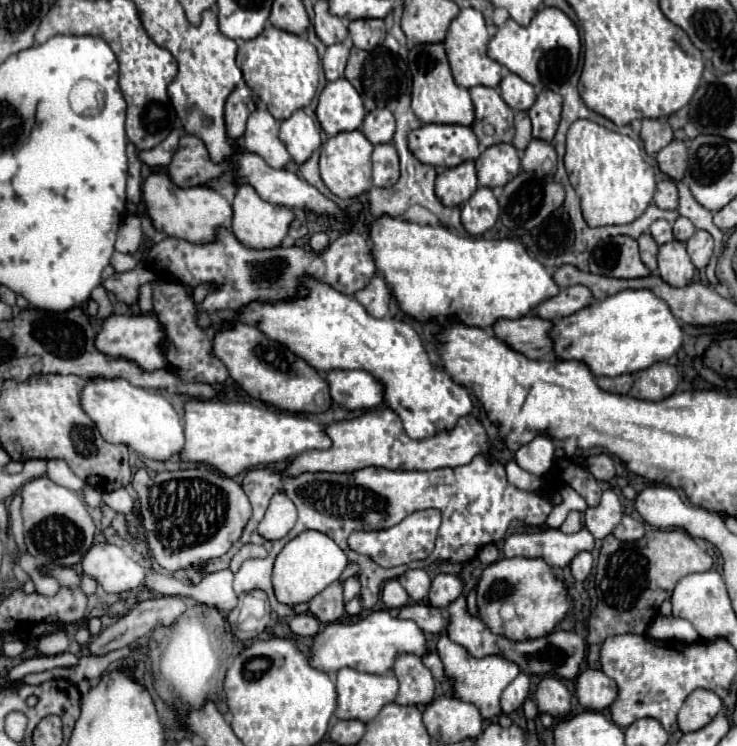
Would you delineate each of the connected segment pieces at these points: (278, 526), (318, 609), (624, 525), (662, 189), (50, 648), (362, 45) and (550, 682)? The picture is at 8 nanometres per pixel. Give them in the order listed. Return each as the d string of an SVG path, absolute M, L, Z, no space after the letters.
M279 491L271 497L269 509L263 521L259 523L259 535L263 539L281 539L293 529L295 521L297 521L297 509L293 501L283 491Z
M341 581L331 583L325 591L321 591L317 597L311 599L311 613L323 623L339 621L345 615Z
M623 517L619 527L613 531L613 535L617 539L623 539L623 541L635 541L635 539L641 539L645 535L645 529L643 529L643 523L639 523L631 517Z
M671 179L659 181L653 201L655 201L655 205L659 205L661 209L677 209L679 197L677 197L677 185L675 185L675 181L671 181Z
M59 629L59 631L53 631L53 633L43 635L43 637L39 639L37 651L39 651L41 655L53 657L53 655L59 655L59 653L67 651L67 647L69 647L69 637L67 637L67 633L65 633L63 629Z
M357 19L349 23L349 35L359 49L373 49L385 39L383 19Z
M553 677L541 679L535 693L535 701L537 701L539 713L549 713L555 719L563 719L571 711L571 695L567 687Z

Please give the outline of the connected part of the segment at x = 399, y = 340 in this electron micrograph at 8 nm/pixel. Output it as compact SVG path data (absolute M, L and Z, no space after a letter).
M309 279L307 287L311 289L311 293L303 301L283 301L283 305L251 303L243 309L243 313L237 319L223 321L221 325L227 327L233 321L257 325L267 337L271 337L273 341L279 341L281 345L291 349L297 357L305 359L319 373L327 373L333 369L361 369L361 371L371 373L383 385L383 403L401 417L403 427L411 439L427 439L437 433L449 431L457 425L457 421L461 417L471 413L473 401L471 401L467 389L457 385L455 381L451 381L451 377L443 369L437 369L429 361L429 357L421 345L421 339L411 325L397 321L393 317L377 319L377 317L369 315L355 297L343 295L319 281Z

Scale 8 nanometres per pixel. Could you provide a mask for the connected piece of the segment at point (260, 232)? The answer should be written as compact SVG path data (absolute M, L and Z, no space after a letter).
M241 183L235 187L235 199L233 199L233 223L231 229L243 245L251 245L253 249L273 249L275 245L281 245L287 237L287 227L293 221L293 213L283 205L273 205L263 201L257 191L249 183Z

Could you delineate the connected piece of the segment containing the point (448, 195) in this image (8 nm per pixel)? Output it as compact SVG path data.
M465 161L457 167L445 169L435 179L435 195L447 207L457 207L469 201L477 189L477 173L473 161Z

